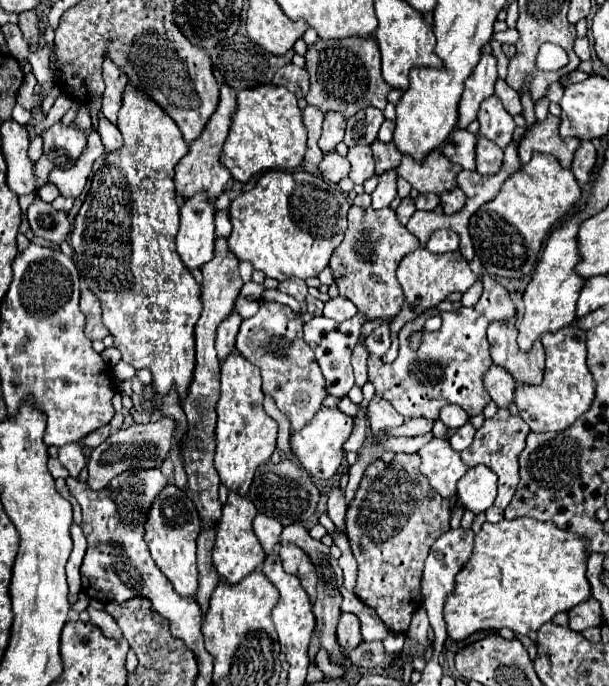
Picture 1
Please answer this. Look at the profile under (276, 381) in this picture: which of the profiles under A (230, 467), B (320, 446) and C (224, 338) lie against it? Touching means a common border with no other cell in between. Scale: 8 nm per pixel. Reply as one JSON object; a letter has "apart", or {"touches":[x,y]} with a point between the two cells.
{"A":{"touches":[253,365]},"B":{"touches":[310,420]},"C":{"touches":[236,336]}}

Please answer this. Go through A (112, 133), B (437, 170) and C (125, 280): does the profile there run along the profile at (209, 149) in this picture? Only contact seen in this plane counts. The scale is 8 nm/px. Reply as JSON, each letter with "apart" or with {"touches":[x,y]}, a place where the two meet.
{"A":"apart","B":"apart","C":{"touches":[174,169]}}

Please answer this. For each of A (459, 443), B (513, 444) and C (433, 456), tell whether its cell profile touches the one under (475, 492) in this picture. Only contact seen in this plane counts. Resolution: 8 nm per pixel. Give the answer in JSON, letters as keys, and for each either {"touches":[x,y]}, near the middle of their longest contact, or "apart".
{"A":"apart","B":{"touches":[493,473]},"C":{"touches":[458,481]}}

